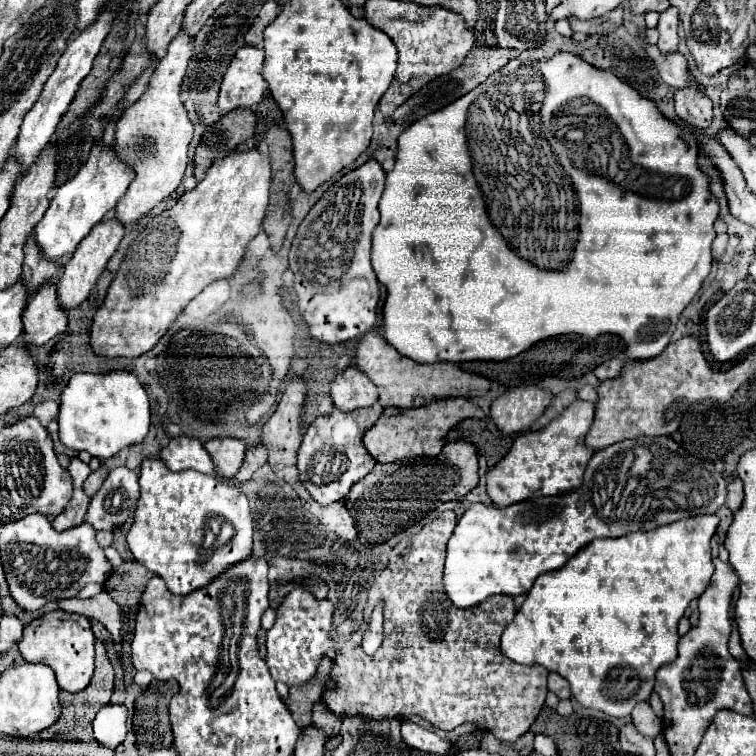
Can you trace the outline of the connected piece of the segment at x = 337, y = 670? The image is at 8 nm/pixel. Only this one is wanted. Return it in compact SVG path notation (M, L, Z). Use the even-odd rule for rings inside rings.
M452 510L442 512L434 522L424 526L418 534L406 538L390 552L386 570L374 580L368 590L368 602L364 608L364 624L344 642L334 660L328 690L322 700L338 716L370 716L370 718L406 718L420 716L434 728L454 730L464 722L472 722L478 728L490 730L498 740L518 740L536 720L546 698L548 670L542 666L522 666L512 662L500 652L500 636L504 628L514 620L514 598L506 594L490 596L484 604L474 608L456 608L446 600L442 590L446 542L456 526L458 518ZM378 602L384 602L384 642L374 656L362 650L362 634L370 624L370 614Z

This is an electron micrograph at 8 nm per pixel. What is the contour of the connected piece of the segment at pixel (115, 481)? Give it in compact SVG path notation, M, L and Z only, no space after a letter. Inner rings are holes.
M126 466L112 468L102 488L90 498L86 522L96 530L114 530L134 516L138 496L138 476Z

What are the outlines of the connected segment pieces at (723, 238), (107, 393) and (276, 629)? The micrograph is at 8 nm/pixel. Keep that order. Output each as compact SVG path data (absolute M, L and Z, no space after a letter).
M718 232L718 234L716 234L716 240L714 240L714 244L712 244L712 258L718 260L718 258L724 254L726 246L728 246L728 234L726 234L726 232Z
M112 370L108 374L74 374L60 396L60 442L76 452L88 450L106 460L122 448L138 444L150 428L148 394L132 372Z
M298 582L294 586L294 590L284 596L280 608L276 610L276 622L266 632L266 664L268 664L270 674L276 682L284 682L286 686L302 686L302 684L310 682L316 676L316 670L318 670L322 656L328 650L338 650L338 640L332 636L334 612L336 612L334 602L330 602L328 598L318 600L302 582Z

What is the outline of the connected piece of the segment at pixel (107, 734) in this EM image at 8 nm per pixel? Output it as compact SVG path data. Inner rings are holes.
M106 704L94 718L94 736L100 744L116 748L126 738L126 706Z

